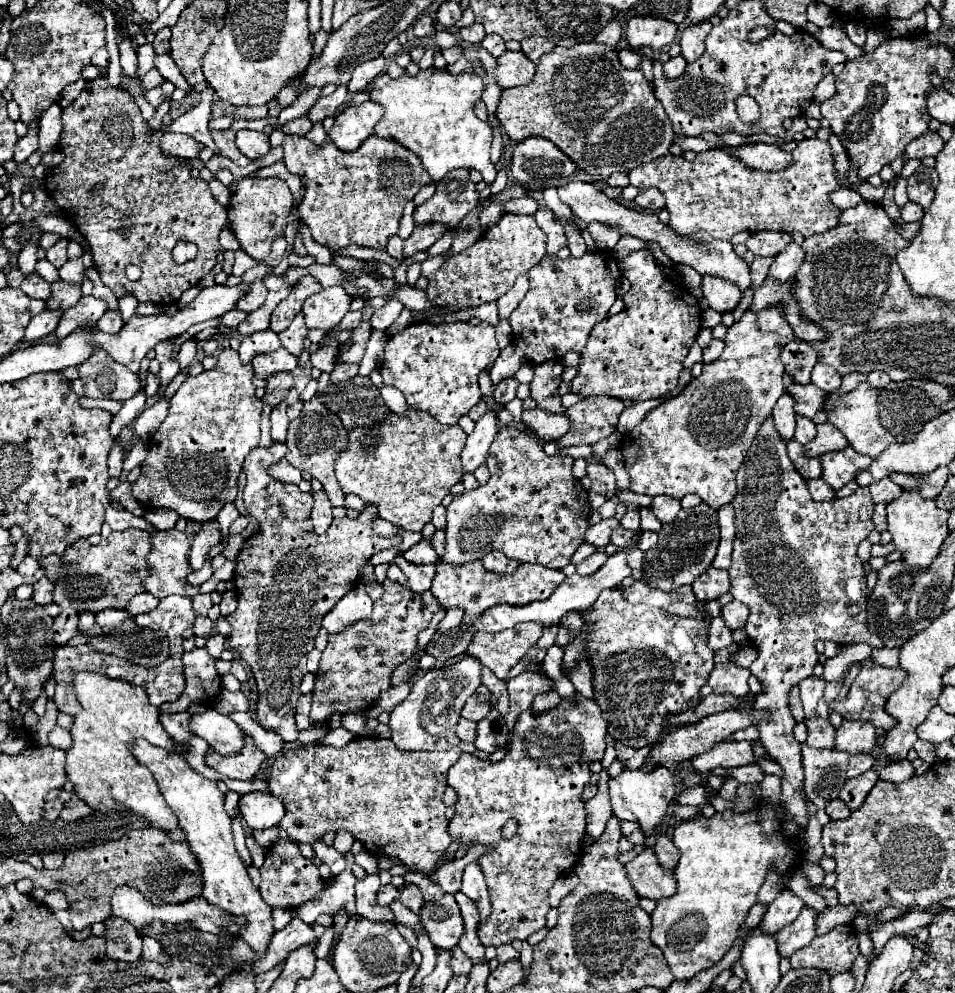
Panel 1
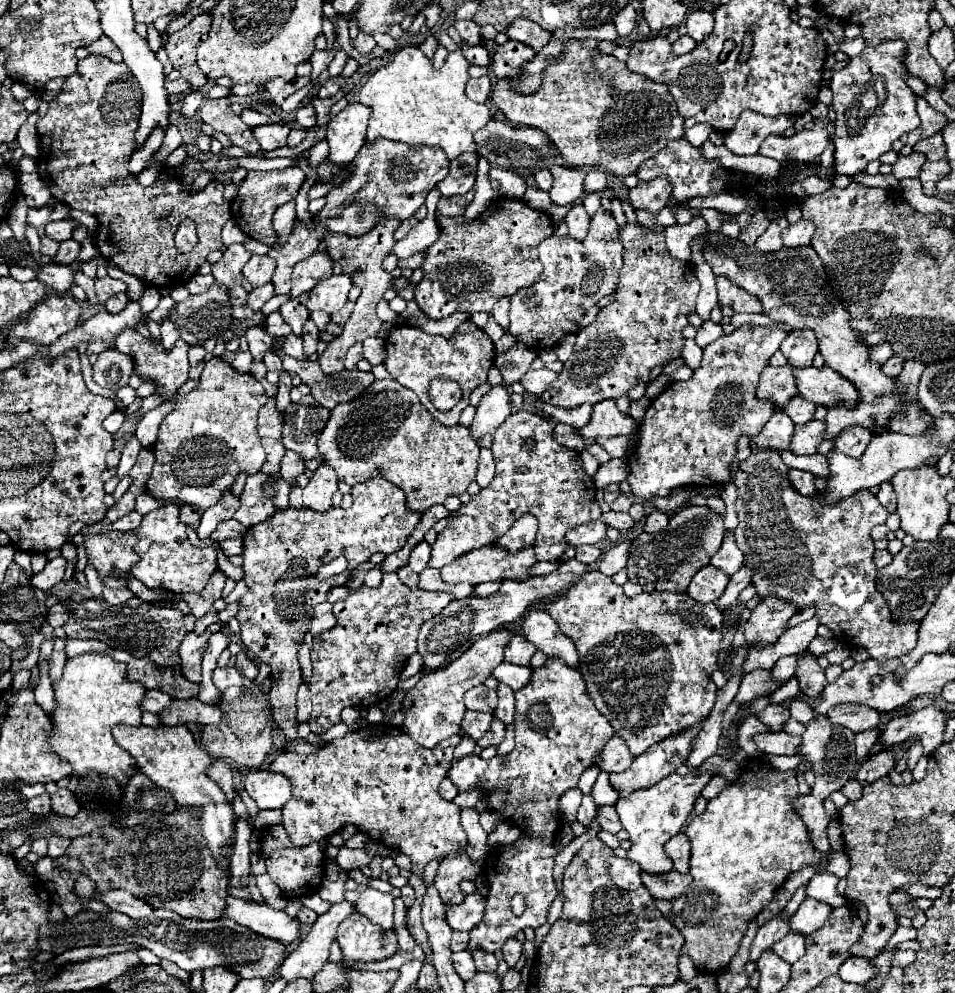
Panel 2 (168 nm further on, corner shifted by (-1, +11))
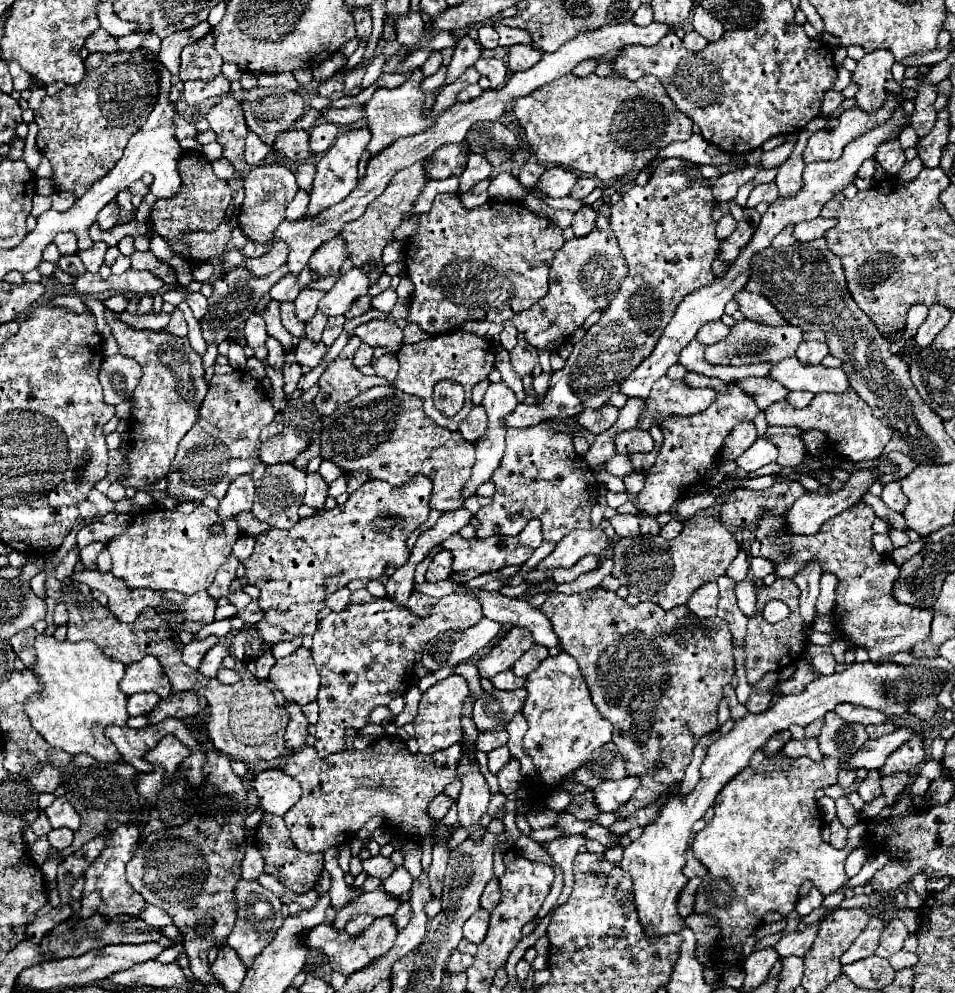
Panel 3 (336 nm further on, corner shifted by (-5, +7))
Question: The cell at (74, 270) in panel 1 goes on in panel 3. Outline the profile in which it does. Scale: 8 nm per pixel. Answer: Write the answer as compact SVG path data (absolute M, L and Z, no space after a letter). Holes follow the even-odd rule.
M105 310L105 320L119 344L121 354L133 358L143 370L143 376L131 394L133 418L129 424L131 446L127 448L129 468L119 482L123 488L131 486L135 490L145 490L167 476L179 440L197 422L197 408L201 408L201 400L205 400L209 384L205 382L203 358L191 348L187 338L177 338L169 332L133 330L115 316L115 312Z

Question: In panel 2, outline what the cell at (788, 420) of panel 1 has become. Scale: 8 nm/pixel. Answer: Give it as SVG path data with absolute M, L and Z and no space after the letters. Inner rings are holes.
M779 408L773 412L769 422L749 444L753 450L757 450L757 448L785 450L785 448L789 448L789 440L793 438L793 428L795 428L795 424L789 418L789 414L783 408Z

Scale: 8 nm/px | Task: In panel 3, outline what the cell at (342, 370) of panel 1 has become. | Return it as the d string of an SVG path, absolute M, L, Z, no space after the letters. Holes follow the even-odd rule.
M361 344L359 350L355 352L355 366L361 368L361 366L369 364L371 358L373 358L373 346L369 346L369 344Z

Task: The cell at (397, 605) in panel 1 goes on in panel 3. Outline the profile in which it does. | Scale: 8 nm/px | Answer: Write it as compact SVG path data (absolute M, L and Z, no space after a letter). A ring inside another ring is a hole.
M359 590L353 594L353 600L347 606L347 610L343 610L339 614L329 614L325 620L321 620L317 624L317 632L313 634L313 648L311 648L315 666L321 674L321 688L319 688L319 696L317 696L319 722L315 724L317 754L323 758L323 756L329 756L335 752L343 752L345 750L343 736L349 728L355 728L355 730L363 728L367 724L369 712L375 706L387 706L395 696L403 696L413 686L415 654L421 652L429 644L429 640L433 640L439 632L447 632L447 630L463 632L463 630L471 628L473 624L477 624L481 618L483 618L481 602L475 596L461 596L461 594L445 596L433 608L431 616L419 618L419 616L411 614L407 608L399 606L395 600L389 600L389 598L375 600L365 590Z

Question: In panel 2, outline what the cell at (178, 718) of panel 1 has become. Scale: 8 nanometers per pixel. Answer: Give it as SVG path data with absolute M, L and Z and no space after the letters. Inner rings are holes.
M149 690L149 692L145 694L145 698L143 698L141 708L147 710L147 712L155 712L155 714L159 714L159 712L163 712L165 708L169 708L171 702L173 702L173 698L171 698L169 694L159 692L159 690Z

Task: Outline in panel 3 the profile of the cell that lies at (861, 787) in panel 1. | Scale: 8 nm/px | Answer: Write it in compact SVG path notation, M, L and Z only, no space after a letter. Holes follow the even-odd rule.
M917 732L911 736L903 746L899 746L885 762L885 766L879 770L881 774L893 774L893 772L911 772L921 762L925 762L925 748L923 748L923 734Z

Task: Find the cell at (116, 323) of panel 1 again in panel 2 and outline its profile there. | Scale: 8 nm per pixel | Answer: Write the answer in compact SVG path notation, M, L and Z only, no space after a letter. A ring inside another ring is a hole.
M121 292L121 294L115 294L115 296L111 296L109 300L107 300L107 304L105 304L105 310L109 312L109 314L117 314L117 312L121 312L125 306L127 306L127 296Z

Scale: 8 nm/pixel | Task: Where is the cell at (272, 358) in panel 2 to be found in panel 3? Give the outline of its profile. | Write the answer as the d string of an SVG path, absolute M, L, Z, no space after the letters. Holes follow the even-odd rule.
M269 336L269 338L267 338L267 350L269 350L269 356L267 356L269 364L271 364L275 370L281 370L281 368L283 368L283 358L285 358L285 348L281 346L281 342Z

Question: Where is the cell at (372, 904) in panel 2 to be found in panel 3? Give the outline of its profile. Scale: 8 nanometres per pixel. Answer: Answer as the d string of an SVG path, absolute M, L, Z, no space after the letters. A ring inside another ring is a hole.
M385 916L385 918L375 918L375 922L369 928L365 928L365 932L361 932L361 936L349 936L345 930L337 930L335 926L321 924L321 926L313 928L311 932L305 934L305 944L311 950L323 948L327 958L329 958L329 966L335 972L351 976L353 972L359 972L361 968L367 968L371 964L371 960L377 960L377 958L385 956L385 952L395 944L395 938L397 938L397 928L393 926L391 916Z

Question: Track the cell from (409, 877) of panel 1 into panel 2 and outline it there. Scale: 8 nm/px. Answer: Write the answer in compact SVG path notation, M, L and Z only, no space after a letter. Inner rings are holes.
M465 852L453 854L453 856L447 856L439 864L439 870L435 876L435 888L439 890L443 902L459 904L465 896L459 888L459 882L461 880L475 880L479 874L481 874L481 866L473 864Z

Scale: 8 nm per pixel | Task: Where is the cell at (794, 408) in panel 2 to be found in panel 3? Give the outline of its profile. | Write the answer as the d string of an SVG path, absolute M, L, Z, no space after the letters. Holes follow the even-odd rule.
M789 392L789 396L785 398L793 408L805 408L811 400L813 400L813 394L811 392Z

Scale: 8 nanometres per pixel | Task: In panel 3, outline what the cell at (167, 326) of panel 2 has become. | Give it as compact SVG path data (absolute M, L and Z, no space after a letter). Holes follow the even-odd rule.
M179 308L173 310L173 314L171 314L171 322L169 322L167 330L173 332L175 336L179 336L179 338L185 338L185 336L187 336L187 322L185 322L185 318L183 318L183 314L181 314Z

